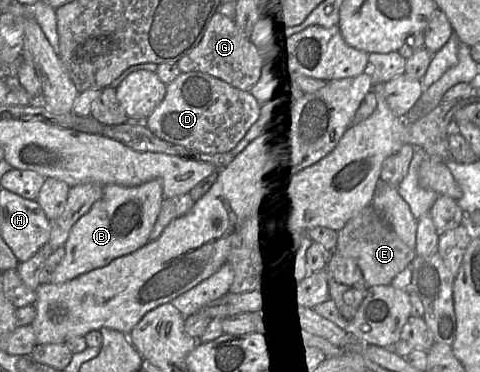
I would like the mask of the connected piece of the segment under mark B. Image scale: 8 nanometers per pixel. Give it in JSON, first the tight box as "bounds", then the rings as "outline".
{"bounds":[52,179,163,283],"outline":[[[159,179],[137,186],[103,186],[103,196],[71,228],[63,246],[65,256],[53,272],[52,283],[66,283],[147,244],[163,200],[163,187]]]}

